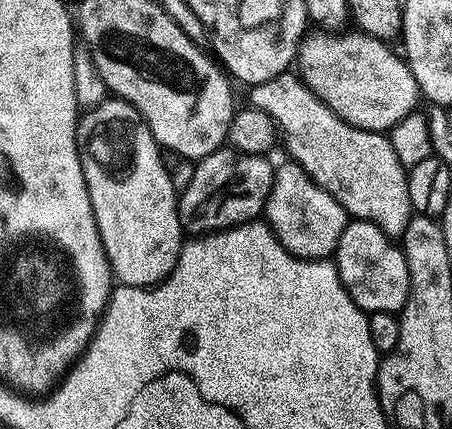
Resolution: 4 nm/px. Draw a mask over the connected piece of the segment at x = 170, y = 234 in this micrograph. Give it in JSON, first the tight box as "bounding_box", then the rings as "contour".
{"bounding_box":[76,98,186,288],"contour":[[[109,98],[101,102],[99,108],[91,109],[90,114],[85,115],[82,122],[76,126],[76,145],[80,151],[80,161],[82,162],[82,170],[86,178],[86,190],[90,194],[90,206],[94,210],[94,218],[98,226],[98,234],[100,241],[104,247],[104,253],[108,259],[108,265],[112,268],[112,275],[120,284],[129,284],[135,288],[150,288],[153,284],[159,284],[161,280],[165,280],[174,270],[174,266],[180,257],[180,249],[184,247],[186,233],[180,223],[180,206],[178,203],[178,193],[174,190],[174,182],[172,181],[172,173],[169,165],[164,165],[162,149],[157,144],[154,134],[150,134],[150,126],[146,126],[140,119],[138,110],[134,110],[130,106],[130,102],[119,98]]]}

